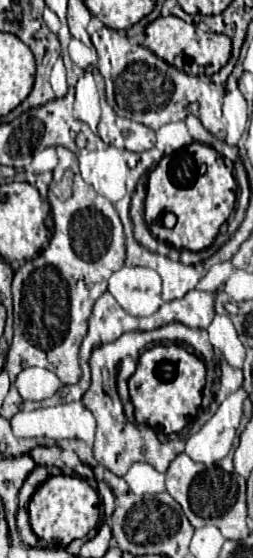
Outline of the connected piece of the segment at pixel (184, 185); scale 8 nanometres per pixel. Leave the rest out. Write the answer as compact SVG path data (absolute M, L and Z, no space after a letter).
M190 143L170 155L164 155L156 169L148 177L146 187L146 219L162 219L164 213L174 213L178 217L172 229L166 229L158 221L150 225L150 231L164 243L176 249L202 251L212 245L218 229L232 215L236 205L236 181L232 171L224 165L222 157L204 143Z

